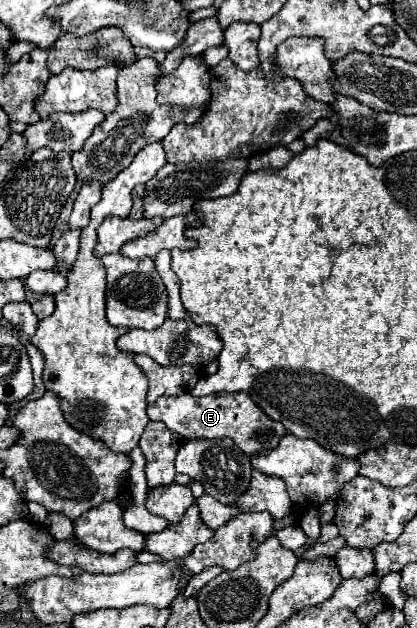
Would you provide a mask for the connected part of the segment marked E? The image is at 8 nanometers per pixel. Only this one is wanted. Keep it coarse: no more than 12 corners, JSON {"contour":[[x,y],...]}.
{"contour":[[248,394],[158,398],[148,418],[186,440],[230,438],[248,456],[286,428]]}

